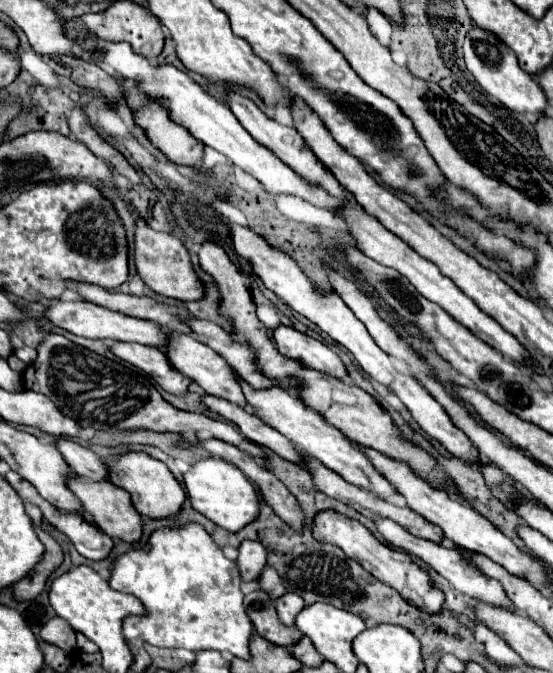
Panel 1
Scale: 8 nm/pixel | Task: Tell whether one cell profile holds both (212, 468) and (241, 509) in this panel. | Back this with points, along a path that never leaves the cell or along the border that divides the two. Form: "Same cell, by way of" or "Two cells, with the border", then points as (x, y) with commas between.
Same cell, by way of (226, 507)

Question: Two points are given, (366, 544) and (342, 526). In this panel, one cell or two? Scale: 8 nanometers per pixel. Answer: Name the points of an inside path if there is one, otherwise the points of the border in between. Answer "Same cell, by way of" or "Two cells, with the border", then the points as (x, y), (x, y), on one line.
Same cell, by way of (355, 534)

